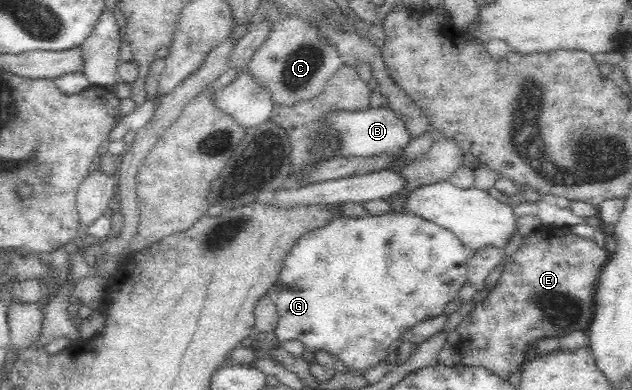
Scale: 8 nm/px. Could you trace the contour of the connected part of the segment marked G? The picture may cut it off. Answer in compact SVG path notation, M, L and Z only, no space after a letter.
M391 210L381 214L331 218L324 226L295 238L284 251L278 266L273 293L279 342L299 340L305 347L335 354L356 374L379 364L390 344L399 340L419 322L441 316L449 302L457 299L458 290L468 280L466 267L470 252L463 242L440 224L431 222L421 213Z

